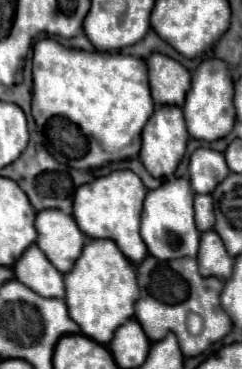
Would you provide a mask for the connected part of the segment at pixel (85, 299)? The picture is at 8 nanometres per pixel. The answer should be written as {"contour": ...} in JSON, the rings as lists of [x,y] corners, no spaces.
{"contour":[[[89,239],[75,267],[65,275],[67,309],[71,319],[79,325],[81,333],[97,343],[107,345],[119,325],[133,317],[135,299],[139,297],[139,285],[135,277],[135,265],[119,251],[111,239]]]}

